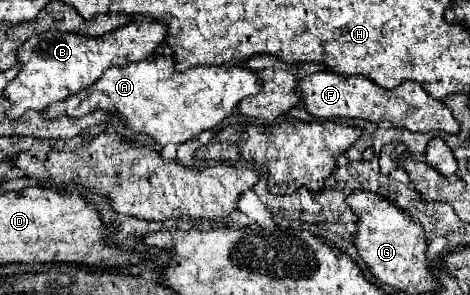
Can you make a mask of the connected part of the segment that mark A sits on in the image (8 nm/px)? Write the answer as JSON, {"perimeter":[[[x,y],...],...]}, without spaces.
{"perimeter":[[[154,54],[128,66],[114,66],[102,74],[90,88],[80,94],[66,98],[44,110],[46,118],[60,114],[80,118],[94,110],[108,110],[132,126],[136,132],[146,132],[162,146],[182,144],[196,138],[200,132],[218,126],[226,120],[232,110],[246,98],[260,92],[262,80],[250,68],[240,64],[232,66],[210,66],[210,68],[188,68],[176,72],[172,54]]]}

